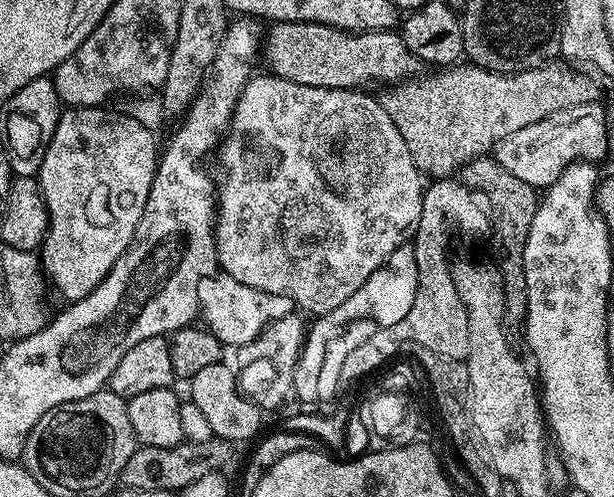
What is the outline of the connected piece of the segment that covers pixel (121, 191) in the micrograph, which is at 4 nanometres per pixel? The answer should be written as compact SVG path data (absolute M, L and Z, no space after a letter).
M99 106L96 108L71 108L67 107L56 122L56 134L52 134L52 142L48 142L44 162L40 162L40 170L36 177L38 182L38 192L46 204L46 231L42 237L40 245L40 263L43 273L54 283L54 288L66 299L66 302L83 300L91 290L98 285L104 277L112 270L112 266L119 256L128 250L128 246L134 240L136 226L140 222L140 214L144 214L144 206L148 202L148 194L152 190L154 175L158 169L158 157L160 155L160 144L154 141L155 133L151 129L145 128L136 118L122 112L109 112L109 107Z

